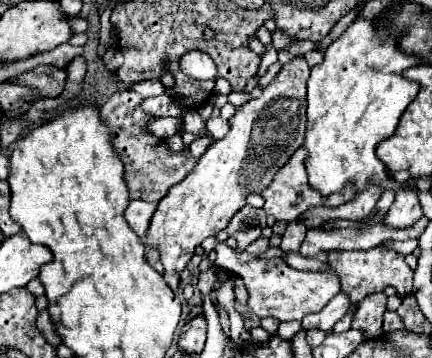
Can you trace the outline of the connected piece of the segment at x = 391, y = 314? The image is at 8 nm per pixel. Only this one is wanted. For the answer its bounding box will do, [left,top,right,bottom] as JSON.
[383,310,405,334]

